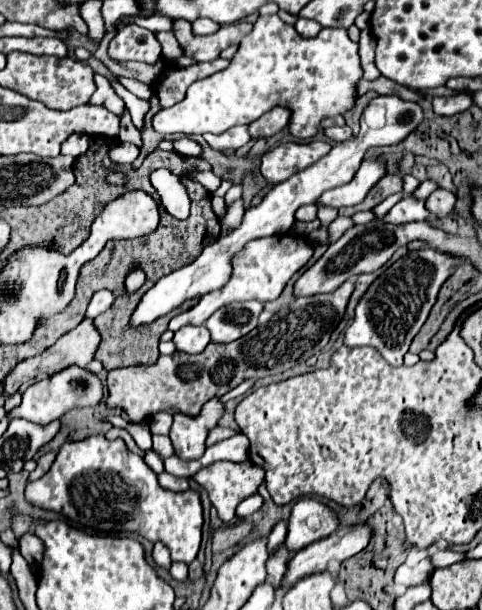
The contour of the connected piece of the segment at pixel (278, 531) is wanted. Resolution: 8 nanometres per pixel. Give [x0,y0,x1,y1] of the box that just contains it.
[268,521,286,551]

